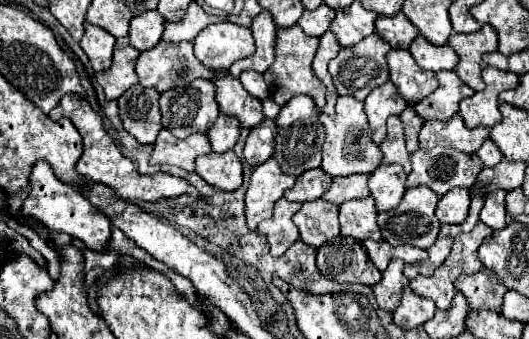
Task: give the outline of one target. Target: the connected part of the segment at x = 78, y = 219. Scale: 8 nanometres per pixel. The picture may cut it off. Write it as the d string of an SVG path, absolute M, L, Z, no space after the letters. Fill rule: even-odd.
M36 161L36 165L32 167L30 193L24 199L20 217L40 219L46 227L54 231L62 231L72 237L78 237L92 251L106 251L106 243L110 239L110 227L112 227L110 219L104 217L104 213L96 205L92 205L86 197L82 197L74 185L62 183L46 161Z

